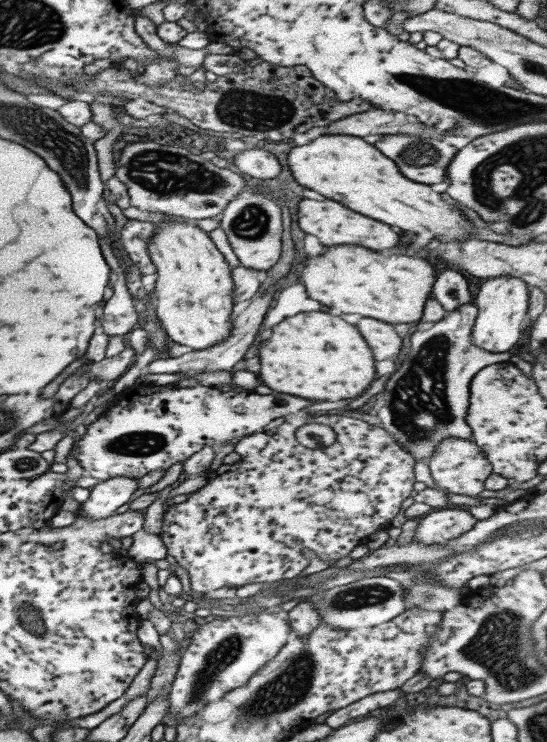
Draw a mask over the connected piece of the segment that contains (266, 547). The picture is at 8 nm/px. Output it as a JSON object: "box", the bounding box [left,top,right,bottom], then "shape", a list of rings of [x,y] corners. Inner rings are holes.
{"box":[160,412,415,593],"shape":[[[326,412],[320,413],[318,416],[306,416],[306,418],[304,416],[302,418],[294,416],[290,422],[279,421],[273,425],[273,431],[274,434],[270,434],[269,441],[259,453],[242,457],[234,464],[225,464],[223,459],[226,455],[235,451],[235,442],[230,440],[228,442],[216,442],[216,444],[211,445],[214,448],[214,460],[209,466],[206,484],[200,489],[188,493],[188,498],[184,502],[165,506],[160,538],[165,543],[167,555],[174,557],[178,565],[188,572],[191,588],[195,592],[206,593],[218,590],[218,588],[240,588],[246,586],[246,584],[273,583],[278,582],[278,580],[290,580],[298,577],[311,562],[310,558],[304,554],[306,550],[310,550],[310,553],[314,552],[314,556],[323,561],[332,560],[336,562],[336,560],[351,556],[354,549],[367,544],[371,534],[390,527],[391,520],[400,512],[402,502],[406,498],[410,498],[410,494],[412,494],[412,486],[415,482],[413,469],[415,458],[408,451],[404,451],[382,426],[370,425],[362,419],[358,419],[356,415],[349,413]],[[308,422],[319,422],[330,426],[336,433],[334,444],[317,449],[302,446],[296,438],[296,431]]]}

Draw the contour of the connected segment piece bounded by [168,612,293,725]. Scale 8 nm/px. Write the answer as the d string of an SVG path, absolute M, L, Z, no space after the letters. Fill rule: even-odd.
M262 612L262 614L246 614L246 616L232 616L232 618L214 618L201 626L196 626L192 640L184 648L178 665L178 672L174 678L171 691L168 694L170 706L169 713L175 718L176 725L184 719L196 716L207 705L219 701L224 694L232 689L246 686L248 680L262 668L269 660L272 660L286 641L292 635L288 616L282 620L278 614Z

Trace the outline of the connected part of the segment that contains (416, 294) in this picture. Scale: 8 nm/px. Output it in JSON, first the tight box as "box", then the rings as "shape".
{"box":[299,246,437,327],"shape":[[[362,246],[326,248],[324,254],[308,257],[299,270],[308,298],[346,314],[358,313],[391,325],[410,324],[412,327],[421,320],[427,298],[432,297],[437,274],[434,265],[411,253],[384,254]]]}

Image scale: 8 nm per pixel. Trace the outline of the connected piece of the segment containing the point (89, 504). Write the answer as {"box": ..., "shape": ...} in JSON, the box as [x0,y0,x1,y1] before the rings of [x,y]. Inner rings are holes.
{"box":[82,477,139,520],"shape":[[[112,477],[90,488],[89,497],[83,502],[82,510],[93,520],[115,514],[139,488],[139,479],[134,477]]]}

